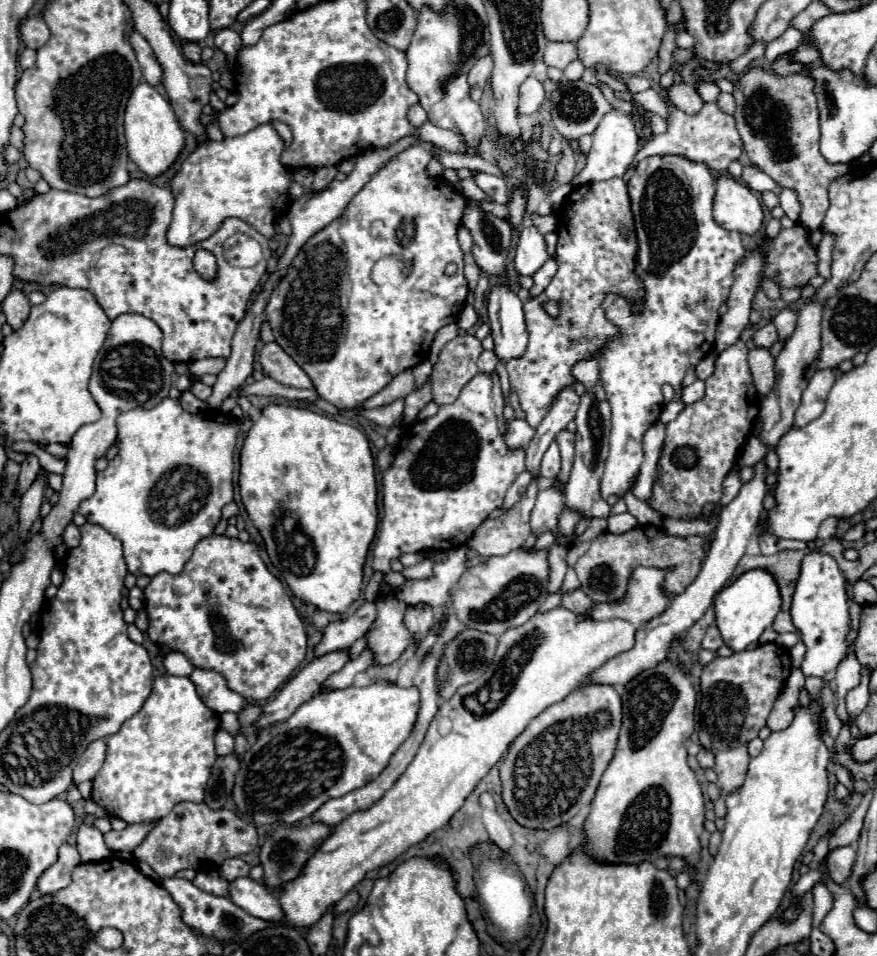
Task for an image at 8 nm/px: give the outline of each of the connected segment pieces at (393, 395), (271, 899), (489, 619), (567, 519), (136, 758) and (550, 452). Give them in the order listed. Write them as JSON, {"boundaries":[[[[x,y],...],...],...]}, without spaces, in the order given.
{"boundaries":[[[[403,370],[381,392],[371,396],[363,404],[363,408],[379,408],[379,406],[391,404],[397,398],[405,398],[409,392],[413,392],[413,374],[411,374],[411,370]]],[[[237,878],[231,882],[231,900],[243,908],[245,912],[249,912],[255,918],[261,918],[265,922],[273,922],[273,924],[281,924],[283,922],[283,908],[277,900],[277,896],[273,896],[273,892],[269,892],[265,886],[261,886],[259,882],[251,880],[251,878]]],[[[517,548],[505,556],[491,556],[485,562],[467,568],[461,576],[453,590],[455,614],[465,628],[501,636],[505,630],[525,624],[537,612],[547,598],[547,582],[547,552],[525,552],[523,548]]],[[[565,508],[559,518],[559,528],[563,530],[565,536],[571,536],[575,532],[575,522],[577,522],[577,516],[573,516],[573,512],[569,508]]],[[[159,676],[151,684],[151,696],[143,702],[143,708],[129,718],[115,736],[107,740],[107,758],[97,776],[93,778],[93,800],[107,810],[109,816],[121,818],[129,824],[161,820],[179,802],[197,802],[205,798],[205,786],[211,776],[211,768],[217,760],[213,736],[219,728],[219,714],[209,710],[197,696],[197,690],[189,678]]],[[[553,440],[551,446],[547,448],[545,456],[543,456],[543,462],[541,462],[541,476],[545,476],[545,478],[555,478],[555,476],[559,474],[559,468],[561,468],[559,446],[557,446],[557,442]]]]}

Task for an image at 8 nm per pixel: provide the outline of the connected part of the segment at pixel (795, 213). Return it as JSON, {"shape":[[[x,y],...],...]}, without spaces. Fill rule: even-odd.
{"shape":[[[785,188],[781,194],[779,194],[779,200],[781,200],[783,212],[795,222],[795,220],[799,218],[799,212],[801,212],[801,206],[796,193],[791,189]]]}

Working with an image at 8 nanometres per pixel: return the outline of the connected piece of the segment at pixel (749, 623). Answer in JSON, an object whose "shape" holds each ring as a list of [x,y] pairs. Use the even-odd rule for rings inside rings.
{"shape":[[[751,570],[739,576],[733,584],[725,586],[715,596],[715,618],[717,628],[723,638],[723,644],[729,646],[733,652],[745,650],[749,644],[757,642],[765,628],[769,628],[781,608],[781,596],[779,588],[773,580],[773,576],[765,570]]]}

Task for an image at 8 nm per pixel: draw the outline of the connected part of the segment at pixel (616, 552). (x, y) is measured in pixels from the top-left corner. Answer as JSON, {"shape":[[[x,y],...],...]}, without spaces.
{"shape":[[[637,524],[633,530],[623,534],[603,532],[591,542],[591,548],[577,560],[575,572],[581,582],[581,590],[595,604],[621,600],[627,594],[627,580],[631,578],[631,572],[637,566],[653,566],[669,570],[663,580],[663,592],[667,592],[667,596],[677,596],[685,592],[685,588],[697,578],[701,564],[709,552],[707,546],[713,542],[713,536],[715,536],[715,524],[711,534],[707,536],[699,534],[671,536],[663,530],[663,526],[653,526],[653,524]]]}

